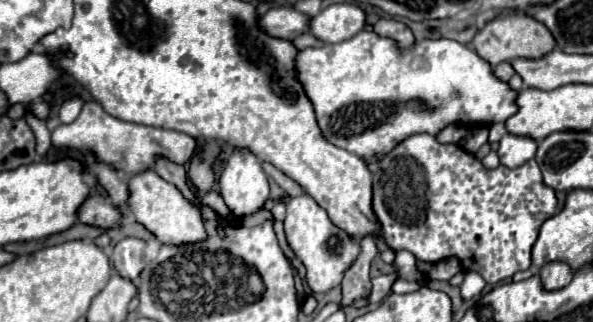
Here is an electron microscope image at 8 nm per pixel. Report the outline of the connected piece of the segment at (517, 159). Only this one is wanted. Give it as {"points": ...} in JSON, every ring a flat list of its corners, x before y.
{"points":[[505,134,499,142,499,158,501,164,507,168,517,168,531,160,537,152,537,142,529,136,515,136,515,134]]}

